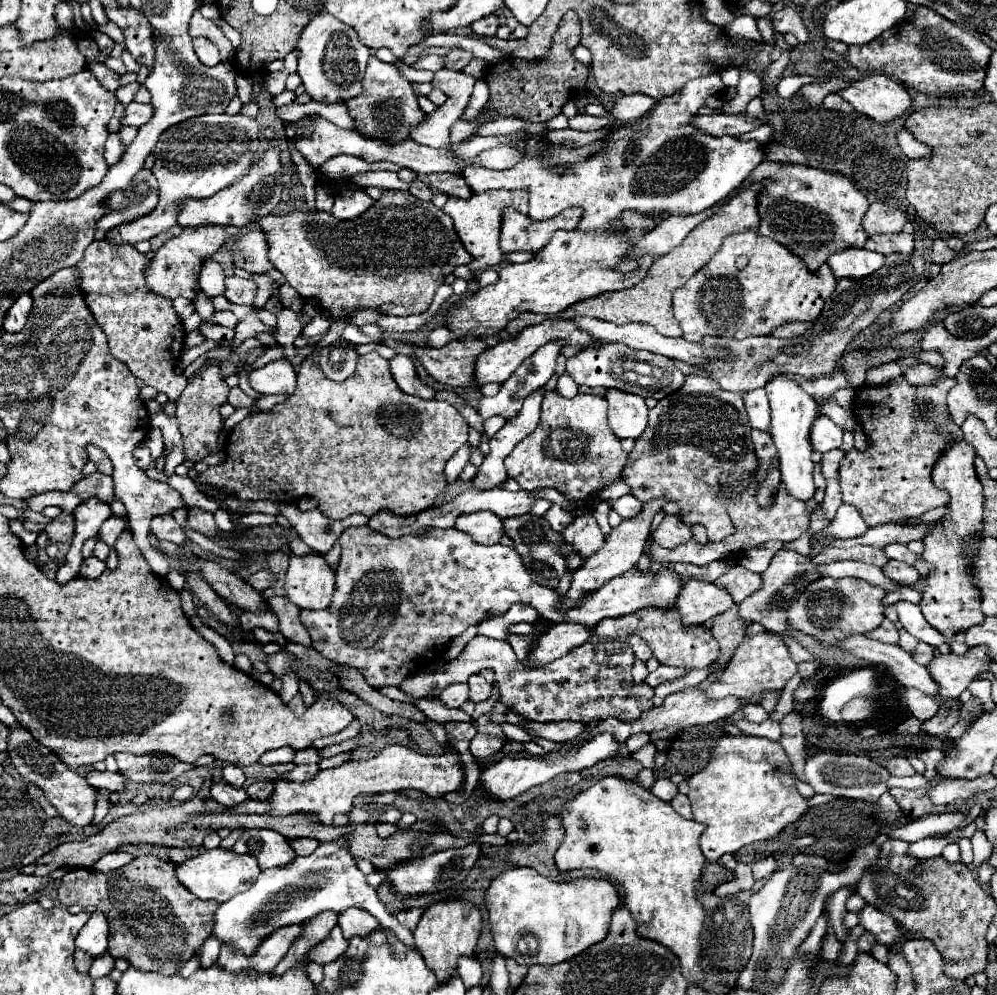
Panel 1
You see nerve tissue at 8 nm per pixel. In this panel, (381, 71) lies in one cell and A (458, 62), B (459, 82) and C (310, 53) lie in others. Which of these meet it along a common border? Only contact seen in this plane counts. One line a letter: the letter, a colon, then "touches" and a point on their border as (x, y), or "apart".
A: apart
B: touches (413, 124)
C: touches (362, 81)

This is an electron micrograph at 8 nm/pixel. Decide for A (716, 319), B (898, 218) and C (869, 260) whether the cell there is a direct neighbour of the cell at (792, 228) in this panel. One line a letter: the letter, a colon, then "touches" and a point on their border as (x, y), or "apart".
A: touches (790, 250)
B: touches (863, 218)
C: touches (842, 249)

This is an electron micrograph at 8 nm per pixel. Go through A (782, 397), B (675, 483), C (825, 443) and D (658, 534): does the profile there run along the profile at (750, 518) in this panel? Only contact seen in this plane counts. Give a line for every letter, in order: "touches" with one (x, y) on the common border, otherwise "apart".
A: touches (788, 491)
B: touches (735, 485)
C: apart
D: touches (673, 546)

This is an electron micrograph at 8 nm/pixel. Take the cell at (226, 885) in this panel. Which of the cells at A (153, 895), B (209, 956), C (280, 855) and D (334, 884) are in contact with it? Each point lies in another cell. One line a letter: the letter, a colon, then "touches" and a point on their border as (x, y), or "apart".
A: touches (189, 890)
B: apart
C: touches (249, 855)
D: touches (242, 892)

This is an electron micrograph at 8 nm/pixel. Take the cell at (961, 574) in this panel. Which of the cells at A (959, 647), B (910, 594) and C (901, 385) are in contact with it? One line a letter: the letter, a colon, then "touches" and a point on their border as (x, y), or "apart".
A: touches (954, 633)
B: touches (922, 596)
C: touches (932, 469)

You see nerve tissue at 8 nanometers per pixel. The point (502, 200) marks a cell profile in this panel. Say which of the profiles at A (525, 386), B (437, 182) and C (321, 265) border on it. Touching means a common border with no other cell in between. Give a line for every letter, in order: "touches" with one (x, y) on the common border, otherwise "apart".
A: apart
B: touches (460, 196)
C: touches (458, 235)

